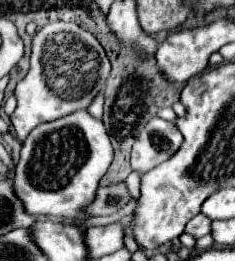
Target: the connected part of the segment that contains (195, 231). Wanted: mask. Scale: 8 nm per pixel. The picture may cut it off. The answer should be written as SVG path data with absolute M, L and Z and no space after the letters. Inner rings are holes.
M197 214L195 218L189 220L185 232L191 234L193 238L201 238L201 236L205 236L205 234L211 232L211 220L207 216L203 216L203 214Z

